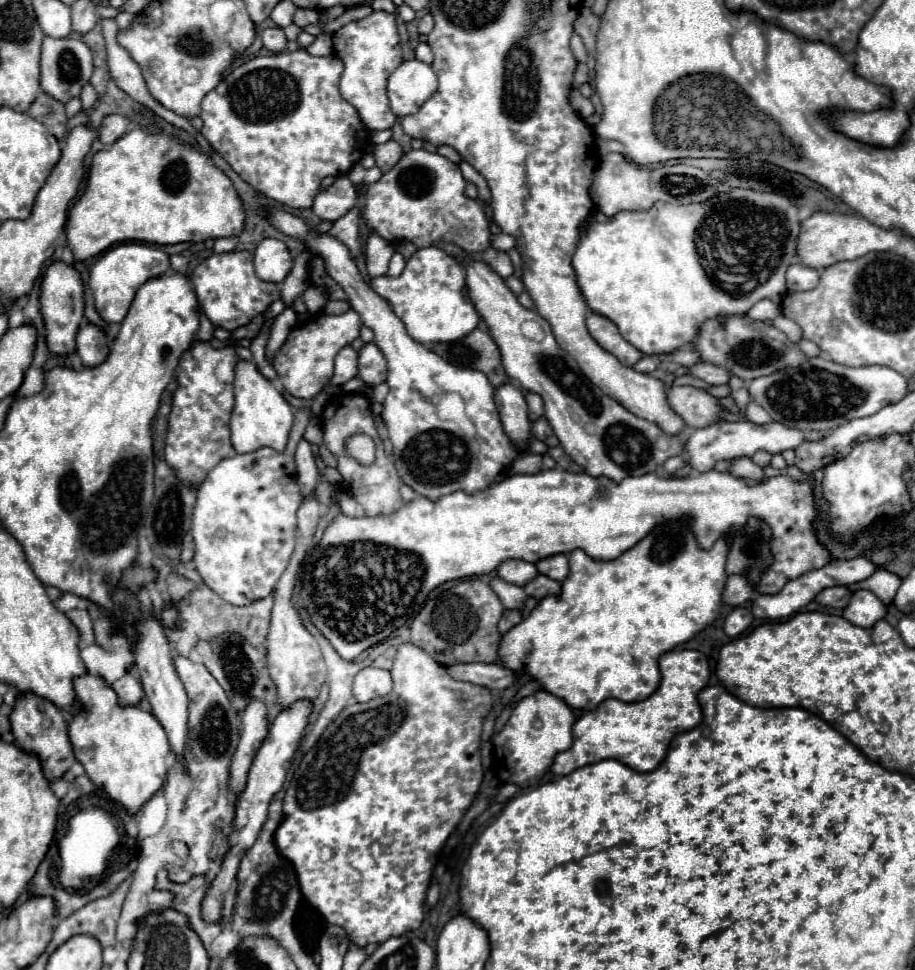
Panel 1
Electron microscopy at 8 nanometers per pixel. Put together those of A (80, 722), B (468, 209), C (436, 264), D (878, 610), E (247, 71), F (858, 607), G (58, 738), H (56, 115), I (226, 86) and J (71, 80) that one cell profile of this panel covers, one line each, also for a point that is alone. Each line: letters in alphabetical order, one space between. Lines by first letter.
A
B
C
D F
E I
G
H
J

